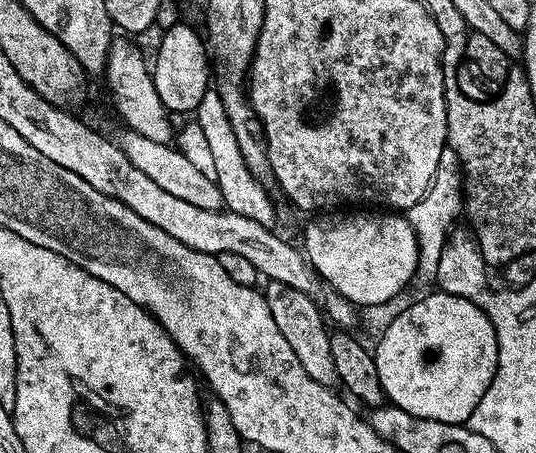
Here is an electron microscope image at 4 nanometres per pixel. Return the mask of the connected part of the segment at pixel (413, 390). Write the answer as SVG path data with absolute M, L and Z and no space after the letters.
M434 290L434 295L417 299L405 307L385 327L381 340L375 346L373 360L379 369L379 381L385 398L392 406L414 414L417 418L434 421L468 424L475 405L483 401L483 393L491 385L497 372L497 338L495 329L482 307L476 307L470 299L460 299L445 291Z

